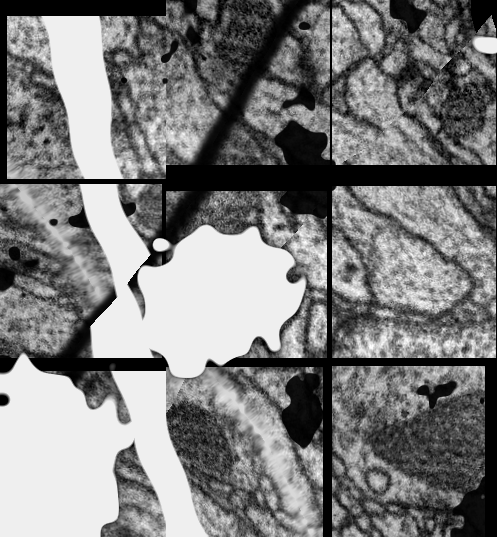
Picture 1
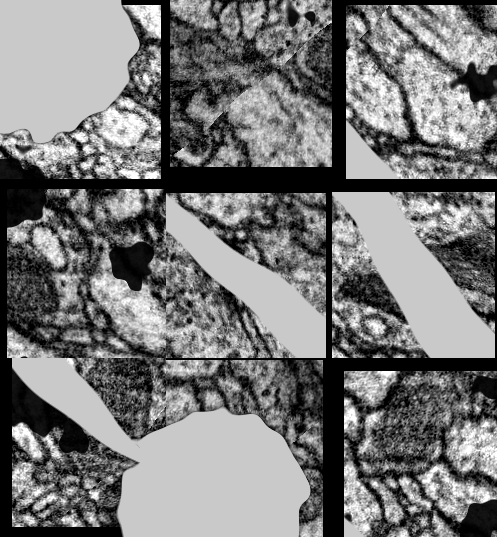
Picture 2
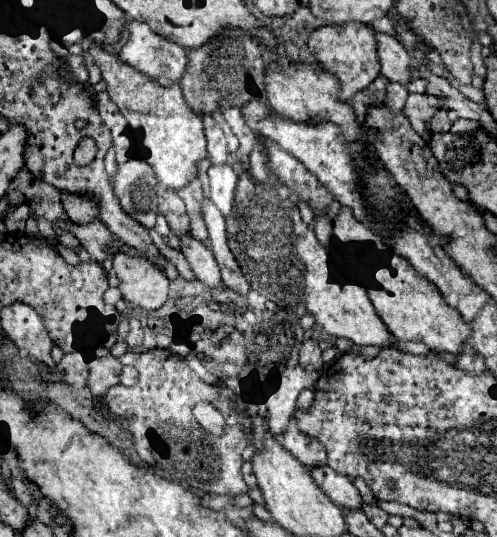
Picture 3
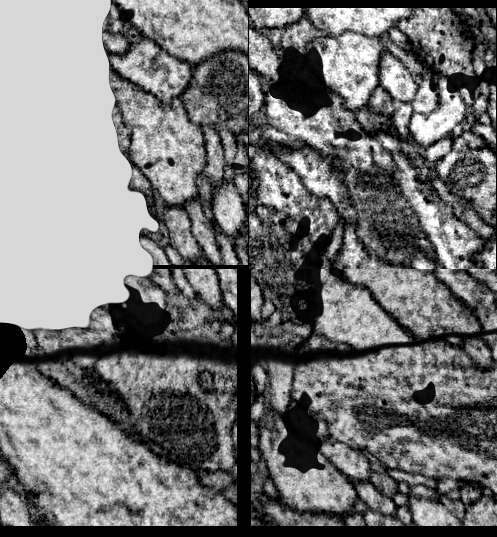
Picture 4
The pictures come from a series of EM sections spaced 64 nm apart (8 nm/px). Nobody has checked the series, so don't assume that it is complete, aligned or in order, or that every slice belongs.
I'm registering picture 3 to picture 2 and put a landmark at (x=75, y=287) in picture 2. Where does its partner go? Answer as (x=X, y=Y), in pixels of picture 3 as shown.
(x=235, y=457)

